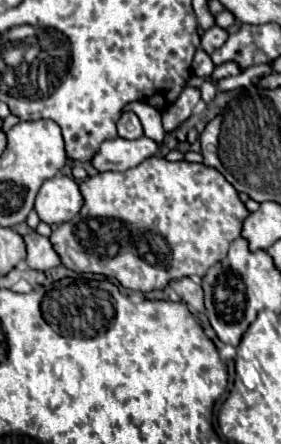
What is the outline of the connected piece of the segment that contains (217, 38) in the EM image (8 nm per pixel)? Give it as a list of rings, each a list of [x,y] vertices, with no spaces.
[[[212,26],[212,28],[206,30],[204,36],[202,36],[202,50],[208,52],[208,54],[212,54],[214,50],[218,50],[218,48],[226,42],[226,38],[228,38],[228,32],[226,32],[224,28]]]

